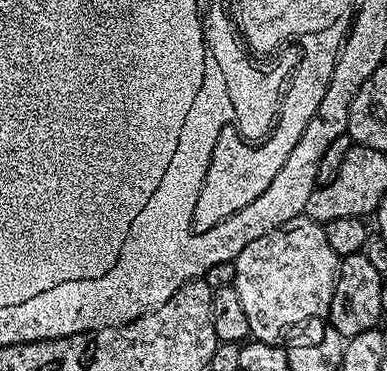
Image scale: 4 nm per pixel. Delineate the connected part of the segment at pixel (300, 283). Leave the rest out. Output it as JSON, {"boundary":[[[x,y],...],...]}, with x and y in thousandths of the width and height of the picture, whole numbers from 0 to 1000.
{"boundary":[[[786,577],[747,588],[716,620],[695,620],[685,642],[643,652],[602,704],[602,774],[661,919],[718,930],[739,884],[842,854],[853,836],[879,693],[850,663],[835,604],[798,585]]]}

